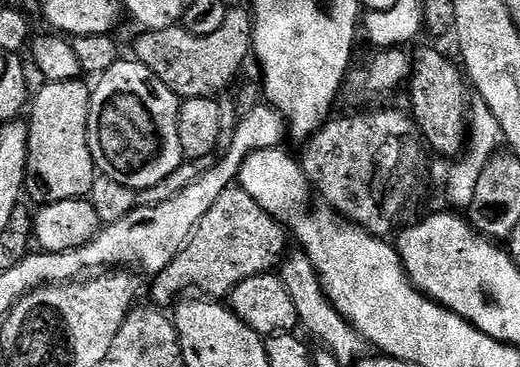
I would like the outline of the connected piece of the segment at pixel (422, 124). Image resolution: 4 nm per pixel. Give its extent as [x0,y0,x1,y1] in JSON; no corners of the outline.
[407,47,468,161]

